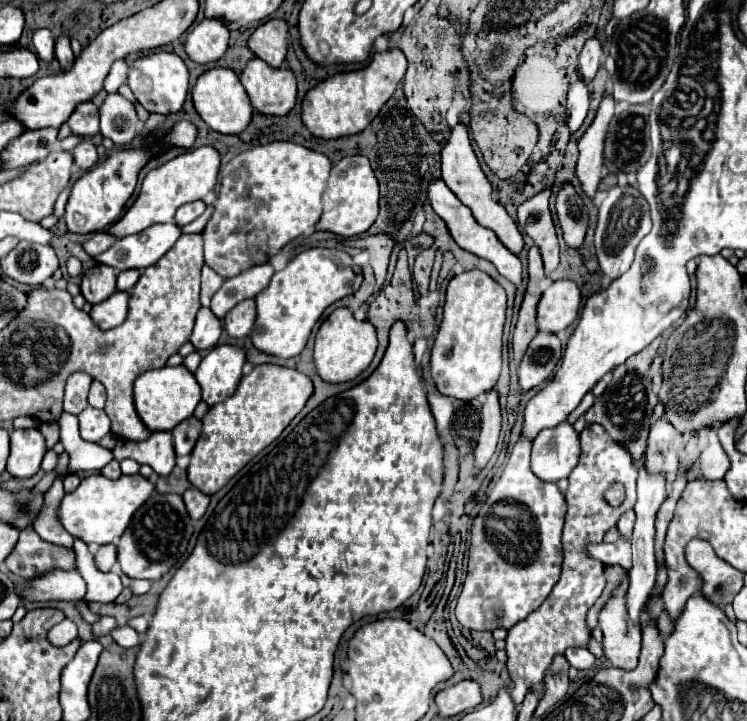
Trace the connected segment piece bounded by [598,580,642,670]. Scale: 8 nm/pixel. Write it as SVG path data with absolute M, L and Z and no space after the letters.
M628 580L614 592L610 602L598 616L598 626L604 632L604 656L606 660L620 670L634 670L638 664L642 630L634 626L626 616L624 596L626 596Z

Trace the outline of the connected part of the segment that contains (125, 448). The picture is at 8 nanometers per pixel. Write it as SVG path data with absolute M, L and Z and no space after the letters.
M152 434L144 442L118 440L118 444L112 448L112 454L118 462L132 458L138 464L148 464L160 476L168 476L176 464L172 434Z

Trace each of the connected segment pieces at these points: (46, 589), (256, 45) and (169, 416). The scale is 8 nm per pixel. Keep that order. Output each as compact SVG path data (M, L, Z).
M52 570L42 578L30 580L30 584L22 590L22 596L30 602L46 602L46 600L78 600L84 598L86 588L82 576L72 570Z
M280 18L262 22L250 36L248 46L258 58L268 62L270 66L282 66L288 50L288 24Z
M162 366L150 372L140 374L140 378L134 382L134 406L142 422L152 430L172 430L182 420L194 414L194 408L200 402L200 386L196 376L184 366Z

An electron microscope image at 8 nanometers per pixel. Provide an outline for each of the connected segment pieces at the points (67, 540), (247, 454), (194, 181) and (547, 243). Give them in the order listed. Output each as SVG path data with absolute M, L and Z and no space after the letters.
M58 478L58 482L54 482L50 490L44 494L42 514L34 522L34 530L46 542L54 542L54 544L72 548L72 540L74 540L72 534L66 534L66 530L62 530L62 522L58 522L58 502L62 500L62 494L64 494L64 488Z
M278 364L254 366L252 372L240 380L236 392L212 406L202 418L204 428L190 454L192 458L188 466L188 480L192 486L206 494L214 494L226 486L236 472L284 432L292 418L304 408L310 394L312 382L306 374Z
M200 146L196 150L188 150L180 156L176 156L174 160L162 164L156 170L150 170L142 182L140 194L136 198L136 202L128 208L128 212L108 230L118 236L124 238L128 234L138 234L144 228L158 224L158 222L172 222L176 210L182 204L194 202L204 198L208 192L212 192L218 186L218 174L220 174L220 164L222 164L222 154L214 148L214 146Z
M544 190L536 194L534 198L526 200L524 204L518 206L518 222L522 230L536 242L540 248L544 268L546 272L554 272L558 268L558 238L556 238L556 228L552 222L552 214L548 210L548 198L550 190Z

